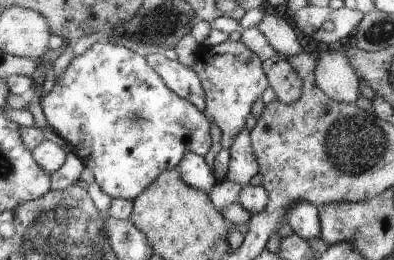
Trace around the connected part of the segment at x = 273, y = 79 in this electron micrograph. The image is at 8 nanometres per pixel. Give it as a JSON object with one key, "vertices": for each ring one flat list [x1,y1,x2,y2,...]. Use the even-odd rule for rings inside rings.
{"vertices":[[277,53,262,64,269,86,282,104,296,103,302,95,302,80,284,57]]}

